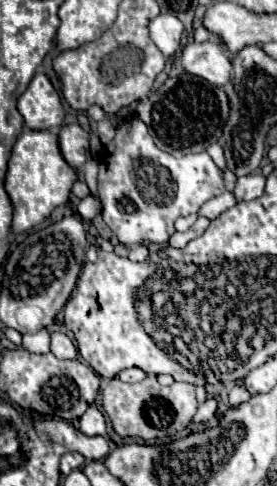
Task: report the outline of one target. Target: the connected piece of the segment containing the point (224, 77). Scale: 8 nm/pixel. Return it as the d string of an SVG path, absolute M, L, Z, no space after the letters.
M211 42L187 44L181 52L181 64L185 72L205 78L215 86L225 86L231 80L231 62L223 50Z

